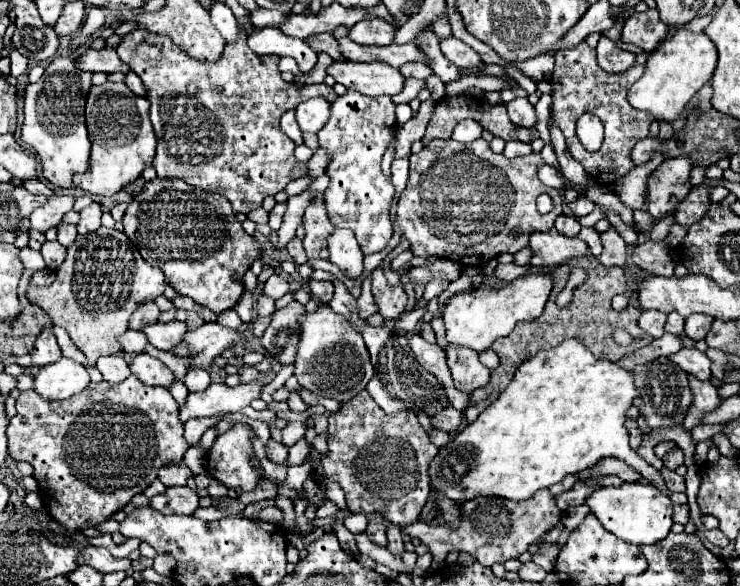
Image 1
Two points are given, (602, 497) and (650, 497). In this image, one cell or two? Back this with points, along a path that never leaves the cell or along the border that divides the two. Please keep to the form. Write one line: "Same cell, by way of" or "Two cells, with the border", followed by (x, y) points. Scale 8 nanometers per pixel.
Same cell, by way of (626, 494)

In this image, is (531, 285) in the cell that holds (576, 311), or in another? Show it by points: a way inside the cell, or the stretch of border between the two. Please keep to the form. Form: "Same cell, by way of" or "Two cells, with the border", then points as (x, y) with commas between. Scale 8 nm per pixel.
Two cells, with the border (491, 347), (495, 340), (511, 334), (518, 323), (536, 320), (541, 316), (554, 288), (550, 271)

